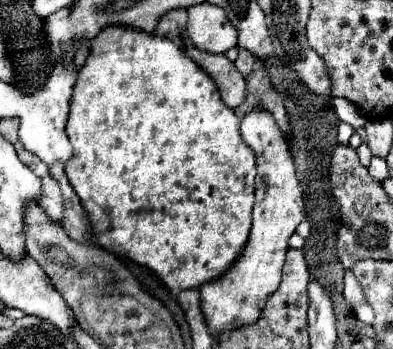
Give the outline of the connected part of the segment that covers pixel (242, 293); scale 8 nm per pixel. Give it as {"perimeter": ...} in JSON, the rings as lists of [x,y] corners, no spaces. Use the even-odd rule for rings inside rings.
{"perimeter":[[[254,107],[242,117],[242,137],[248,147],[256,153],[256,179],[254,179],[254,207],[252,207],[252,229],[248,241],[226,273],[218,279],[208,281],[200,287],[200,303],[206,323],[212,333],[236,329],[254,323],[260,317],[266,297],[280,285],[282,265],[288,249],[288,239],[296,227],[304,221],[304,199],[302,187],[296,179],[296,167],[292,151],[280,133],[270,111]]]}

